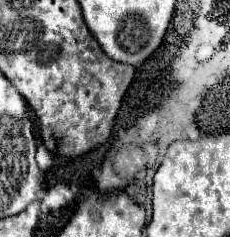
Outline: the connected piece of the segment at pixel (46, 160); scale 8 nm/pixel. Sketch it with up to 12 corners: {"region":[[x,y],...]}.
{"region":[[37,147],[37,163],[43,171],[53,167],[53,155]]}

